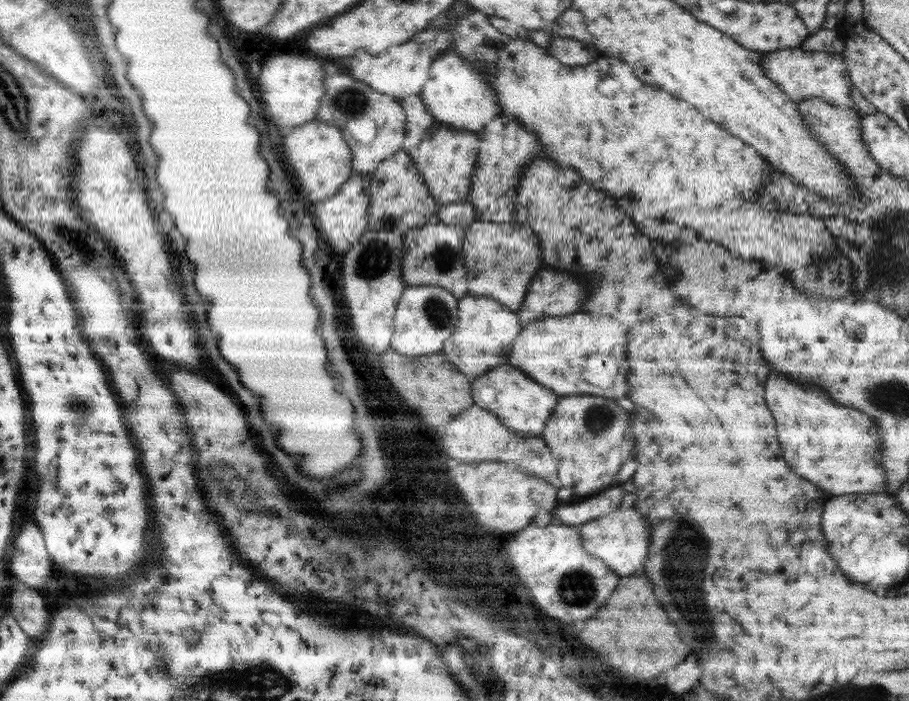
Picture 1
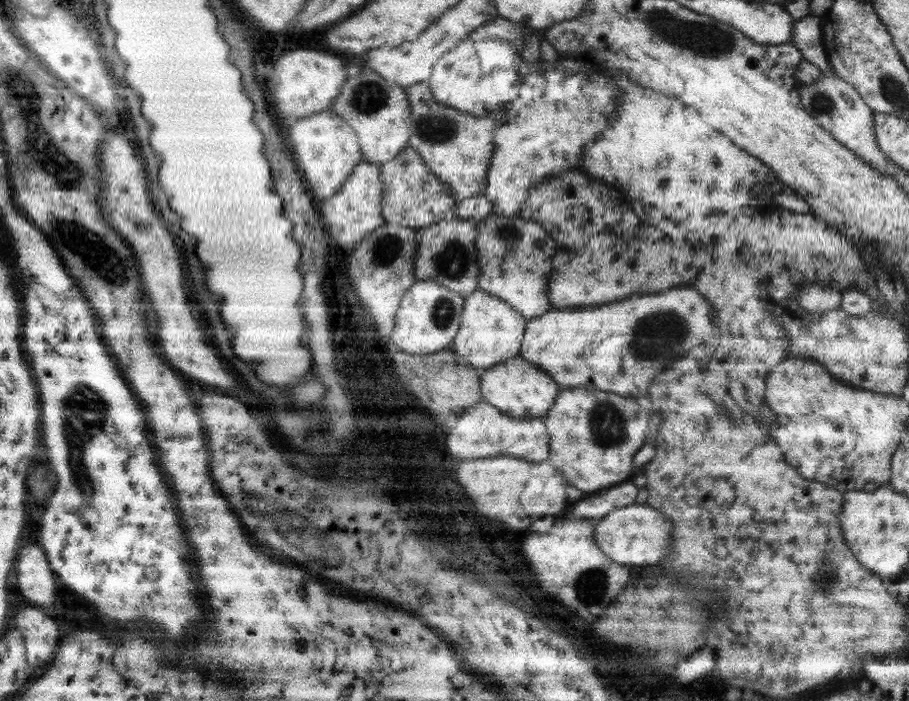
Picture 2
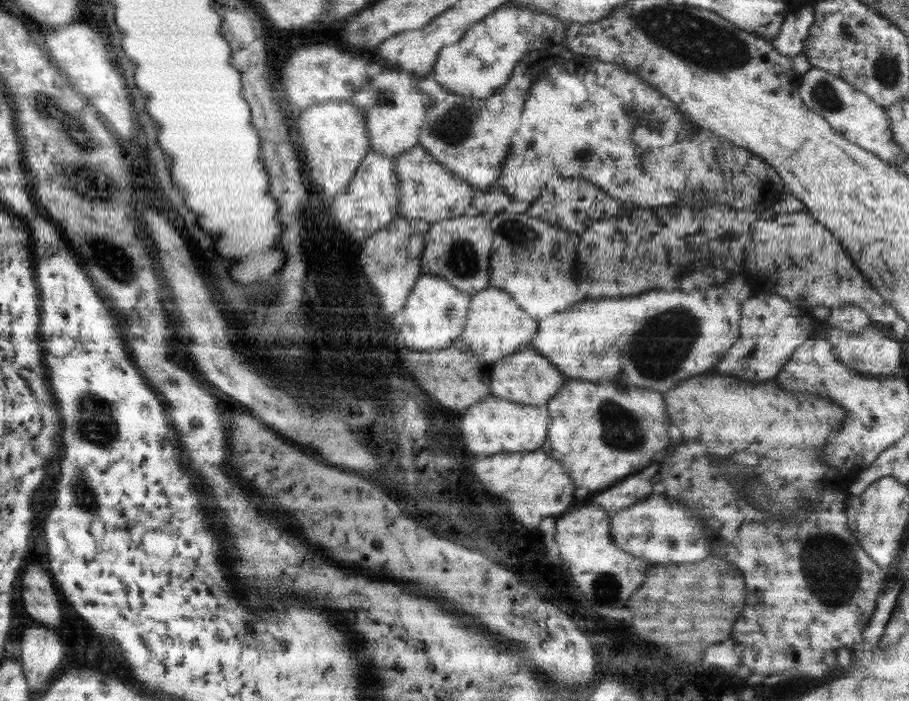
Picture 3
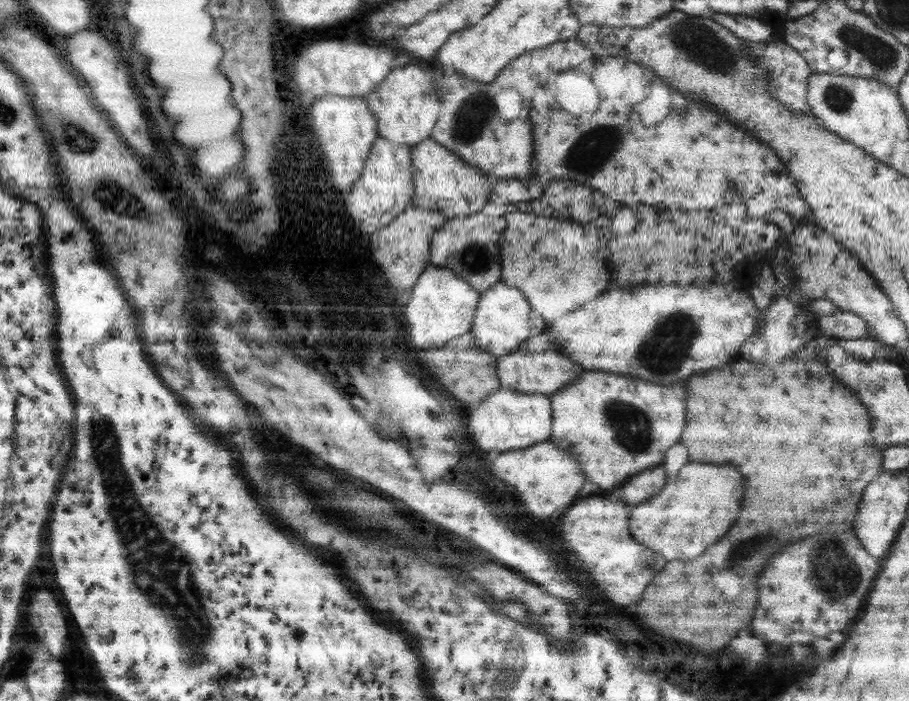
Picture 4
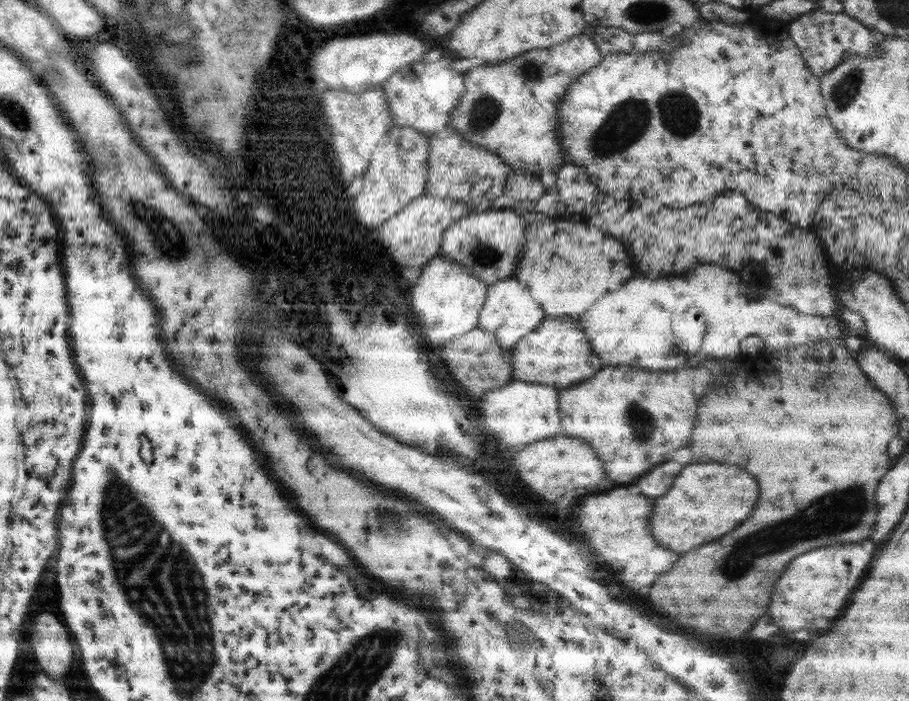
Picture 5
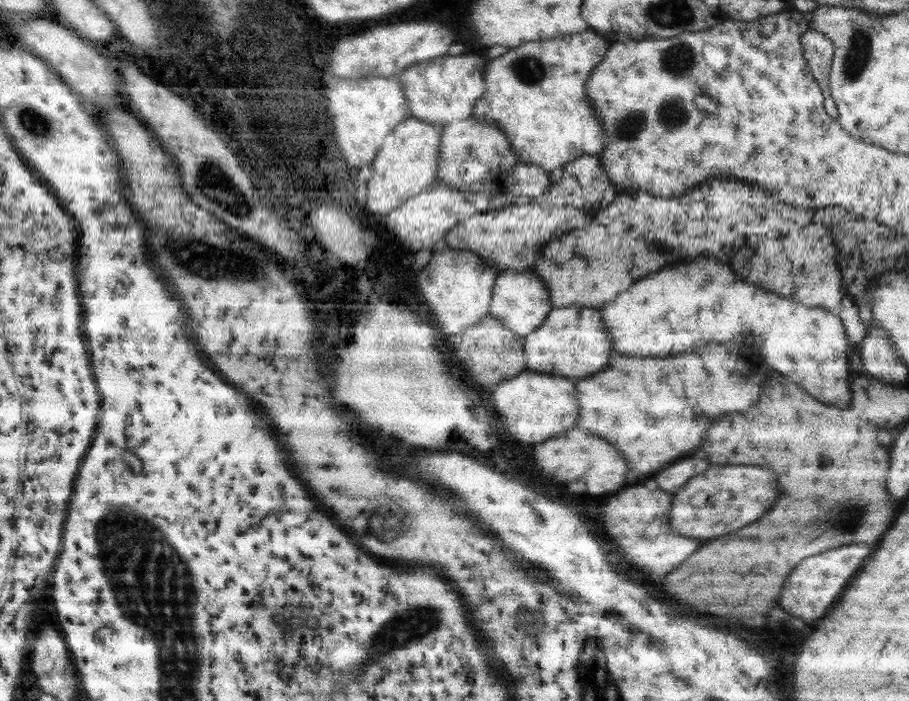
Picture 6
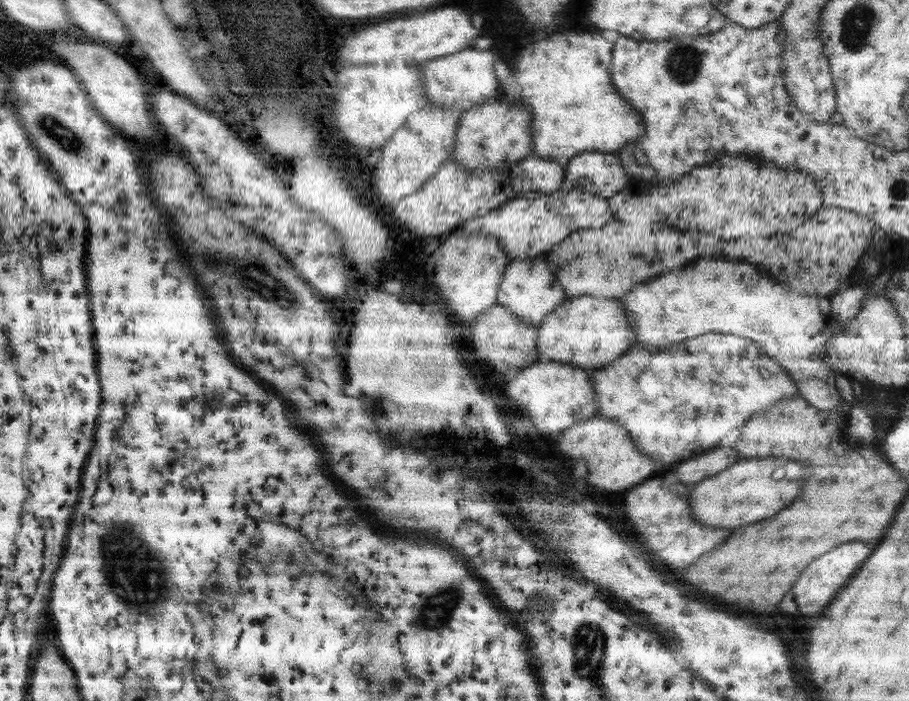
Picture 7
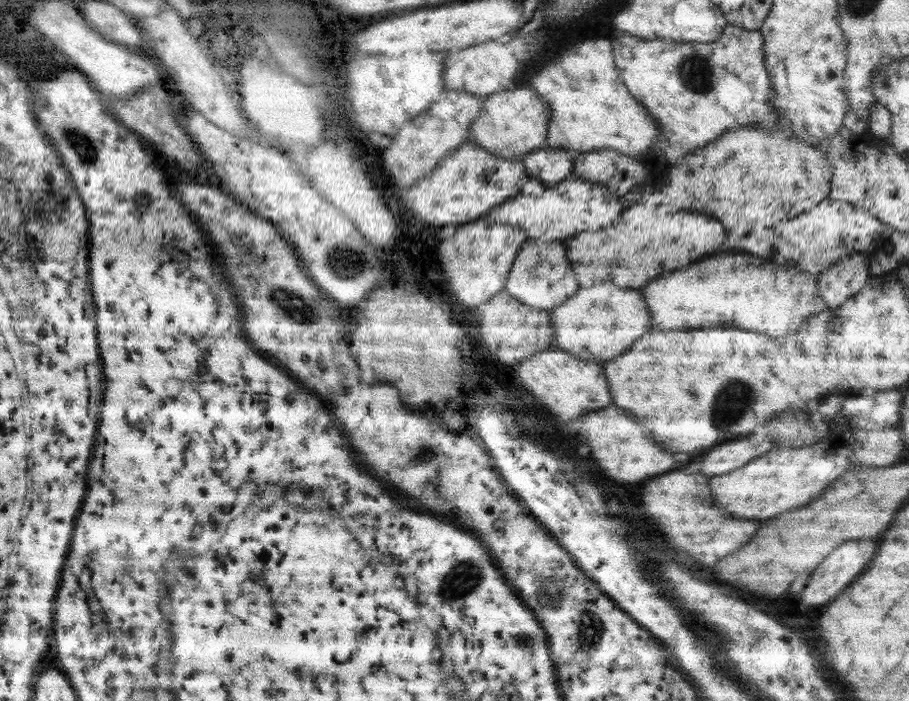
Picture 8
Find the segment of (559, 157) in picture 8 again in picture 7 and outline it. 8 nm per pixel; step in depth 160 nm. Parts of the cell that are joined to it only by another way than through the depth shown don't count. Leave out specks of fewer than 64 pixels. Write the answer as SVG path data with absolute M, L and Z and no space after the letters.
M528 154L509 168L511 185L520 192L533 191L548 195L564 185L564 170L559 162Z

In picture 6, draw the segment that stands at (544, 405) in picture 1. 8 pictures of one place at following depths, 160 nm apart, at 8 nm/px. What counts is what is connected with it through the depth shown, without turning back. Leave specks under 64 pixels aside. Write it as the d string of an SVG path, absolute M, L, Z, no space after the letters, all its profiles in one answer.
M552 308L543 319L541 326L525 336L523 354L527 370L546 375L562 376L575 381L601 370L614 354L612 340L606 331L598 309Z

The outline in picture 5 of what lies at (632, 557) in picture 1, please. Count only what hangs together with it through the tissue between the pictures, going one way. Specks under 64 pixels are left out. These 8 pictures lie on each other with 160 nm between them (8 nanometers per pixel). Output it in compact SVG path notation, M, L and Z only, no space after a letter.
M691 462L682 467L665 494L652 499L648 529L655 540L659 540L659 544L682 554L689 551L691 546L699 547L727 535L750 515L755 500L757 484L745 470L735 468L733 464Z

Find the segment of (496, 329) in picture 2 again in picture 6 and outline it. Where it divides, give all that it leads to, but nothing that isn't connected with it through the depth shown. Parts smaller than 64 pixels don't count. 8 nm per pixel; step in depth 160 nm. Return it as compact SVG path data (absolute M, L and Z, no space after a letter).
M532 268L512 273L499 273L494 280L489 304L489 315L495 316L503 326L519 336L527 336L543 322L545 315L553 308L548 290Z

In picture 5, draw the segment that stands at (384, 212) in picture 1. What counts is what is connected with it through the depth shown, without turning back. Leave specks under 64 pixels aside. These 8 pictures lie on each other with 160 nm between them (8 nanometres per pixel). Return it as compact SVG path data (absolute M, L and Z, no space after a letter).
M443 127L428 137L428 169L424 194L459 201L474 212L491 209L492 200L503 193L502 188L509 171L508 166L495 155L489 149L463 140L455 129Z

